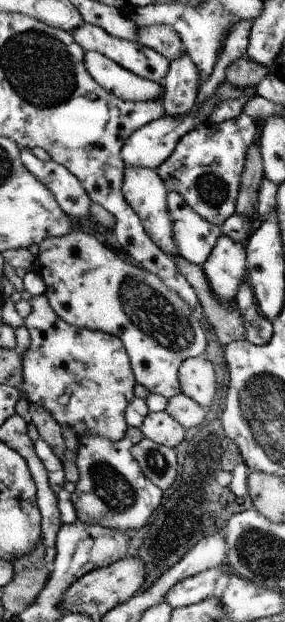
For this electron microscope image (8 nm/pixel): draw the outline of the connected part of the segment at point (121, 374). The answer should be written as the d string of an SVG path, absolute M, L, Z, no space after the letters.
M46 295L33 296L29 301L31 306L31 313L25 318L24 326L30 332L31 345L23 355L23 387L18 388L22 394L22 398L25 397L28 402L40 405L44 407L51 415L56 419L56 422L60 425L70 425L73 427L78 438L82 436L103 436L111 441L121 441L125 437L125 433L128 429L128 423L125 419L126 411L131 402L134 399L139 399L134 395L134 387L138 384L135 372L132 369L132 361L129 359L129 355L126 352L125 345L117 336L109 335L108 333L99 330L90 330L89 328L76 328L72 324L65 323L56 312L53 311L49 299Z

